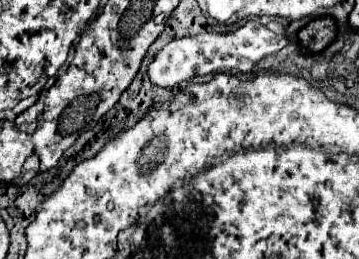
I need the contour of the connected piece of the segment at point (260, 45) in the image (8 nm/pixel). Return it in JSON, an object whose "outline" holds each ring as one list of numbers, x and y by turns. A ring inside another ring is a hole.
{"outline":[[250,20,242,28,230,34,198,34,198,36,186,36,186,38,174,38,164,48,160,48,154,56,154,60,148,64,148,78,152,84,160,88,172,88,184,80,190,80,194,76,206,76,212,72,250,72,258,60,264,56,276,54,284,46,288,46,288,38,270,32,266,26,262,26,258,20]]}

